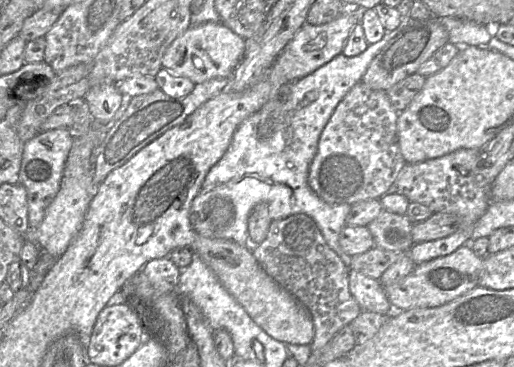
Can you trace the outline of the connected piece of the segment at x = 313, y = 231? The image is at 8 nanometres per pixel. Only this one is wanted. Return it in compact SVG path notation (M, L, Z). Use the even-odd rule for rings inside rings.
M294 214L272 221L266 238L258 245L251 245L251 251L264 271L310 311L314 325L314 338L309 345L311 351L324 347L341 328L349 325L362 312L349 290L349 268L327 245L319 227L310 216Z

